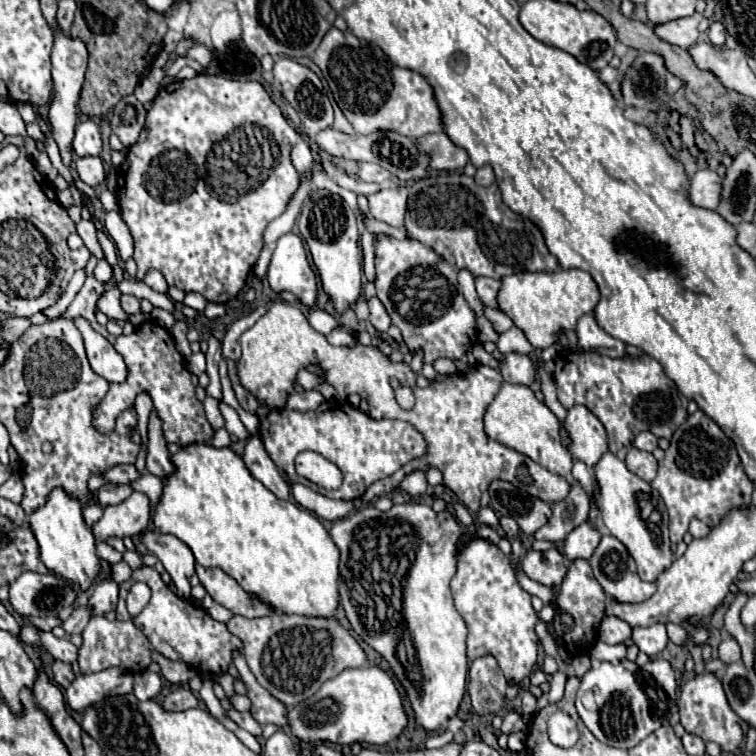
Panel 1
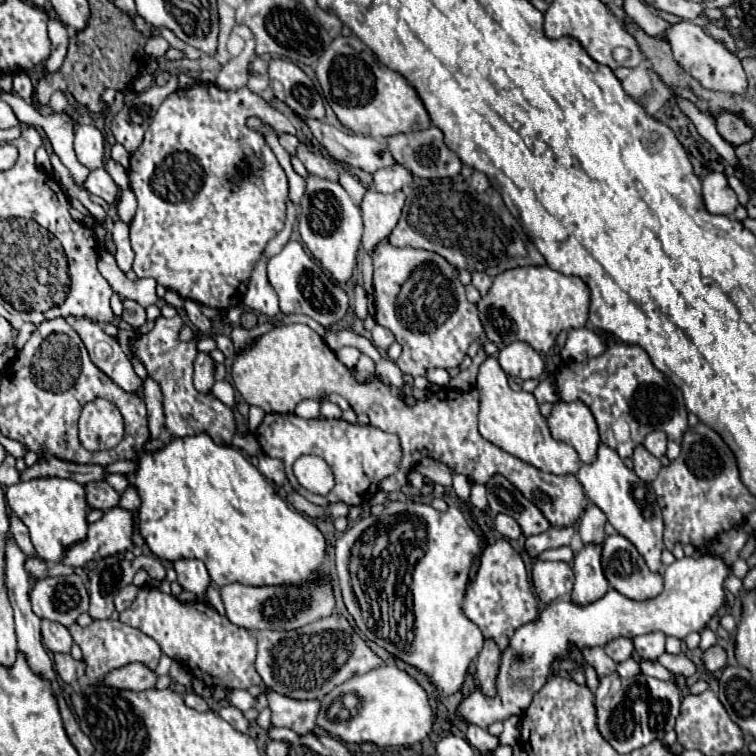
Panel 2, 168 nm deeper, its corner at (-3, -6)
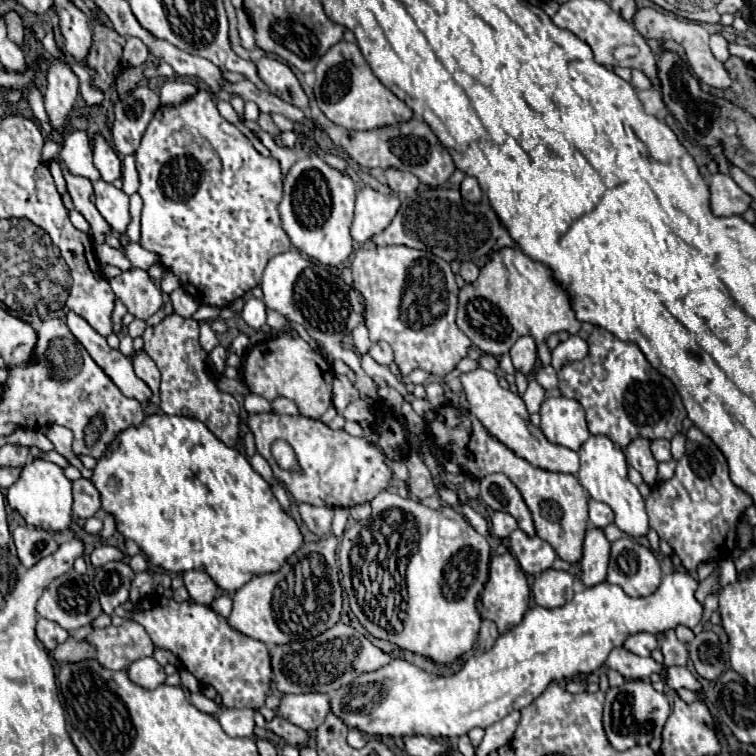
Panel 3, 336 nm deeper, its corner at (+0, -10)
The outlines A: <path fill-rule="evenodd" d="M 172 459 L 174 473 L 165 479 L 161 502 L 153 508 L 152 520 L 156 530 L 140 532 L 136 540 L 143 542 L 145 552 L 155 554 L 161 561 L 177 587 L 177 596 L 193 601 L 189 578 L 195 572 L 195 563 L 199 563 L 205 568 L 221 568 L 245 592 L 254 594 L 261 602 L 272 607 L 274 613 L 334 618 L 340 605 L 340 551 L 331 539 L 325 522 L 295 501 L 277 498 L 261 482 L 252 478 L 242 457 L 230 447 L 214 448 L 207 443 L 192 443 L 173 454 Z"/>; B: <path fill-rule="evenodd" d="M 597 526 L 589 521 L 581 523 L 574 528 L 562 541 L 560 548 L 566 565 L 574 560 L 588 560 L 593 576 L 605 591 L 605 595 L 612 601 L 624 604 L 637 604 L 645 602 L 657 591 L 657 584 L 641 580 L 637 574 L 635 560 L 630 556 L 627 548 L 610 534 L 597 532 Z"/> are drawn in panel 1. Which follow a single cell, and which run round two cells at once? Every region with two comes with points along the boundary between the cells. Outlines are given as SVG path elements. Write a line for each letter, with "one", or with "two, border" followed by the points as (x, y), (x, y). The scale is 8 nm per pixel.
A: two, border (156, 530), (176, 536), (192, 552), (196, 562)
B: two, border (603, 533), (596, 547), (588, 561)

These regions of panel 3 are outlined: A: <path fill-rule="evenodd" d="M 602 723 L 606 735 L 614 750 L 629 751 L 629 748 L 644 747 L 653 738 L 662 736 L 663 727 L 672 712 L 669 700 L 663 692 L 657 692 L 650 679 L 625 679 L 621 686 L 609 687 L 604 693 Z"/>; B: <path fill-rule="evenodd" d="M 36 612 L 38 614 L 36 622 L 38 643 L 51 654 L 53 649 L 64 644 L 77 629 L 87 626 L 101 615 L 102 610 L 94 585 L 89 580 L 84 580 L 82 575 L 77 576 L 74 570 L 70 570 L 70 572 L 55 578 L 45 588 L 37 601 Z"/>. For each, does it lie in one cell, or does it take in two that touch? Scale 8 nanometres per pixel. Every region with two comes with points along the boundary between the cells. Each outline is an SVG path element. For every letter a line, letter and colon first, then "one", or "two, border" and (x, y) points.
A: one
B: two, border (38, 617), (42, 616), (58, 623), (71, 634)

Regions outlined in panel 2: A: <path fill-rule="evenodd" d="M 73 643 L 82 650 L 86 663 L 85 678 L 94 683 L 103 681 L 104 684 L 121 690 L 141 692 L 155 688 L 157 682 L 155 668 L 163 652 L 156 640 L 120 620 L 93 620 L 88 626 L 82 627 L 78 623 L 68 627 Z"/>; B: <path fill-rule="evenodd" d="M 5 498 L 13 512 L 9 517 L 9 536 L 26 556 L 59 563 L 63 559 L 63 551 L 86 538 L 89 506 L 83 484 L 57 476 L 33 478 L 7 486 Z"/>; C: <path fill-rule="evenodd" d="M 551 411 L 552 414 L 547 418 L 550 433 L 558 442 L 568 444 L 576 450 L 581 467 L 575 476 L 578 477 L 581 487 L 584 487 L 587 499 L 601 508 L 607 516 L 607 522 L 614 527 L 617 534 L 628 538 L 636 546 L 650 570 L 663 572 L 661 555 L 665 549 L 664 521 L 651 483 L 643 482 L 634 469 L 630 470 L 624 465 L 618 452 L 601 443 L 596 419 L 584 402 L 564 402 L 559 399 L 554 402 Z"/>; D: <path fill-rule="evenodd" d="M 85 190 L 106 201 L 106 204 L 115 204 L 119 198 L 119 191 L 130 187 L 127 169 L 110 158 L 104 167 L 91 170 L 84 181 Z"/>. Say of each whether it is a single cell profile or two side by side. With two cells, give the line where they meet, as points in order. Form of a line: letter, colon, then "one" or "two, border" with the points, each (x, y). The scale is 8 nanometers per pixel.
A: two, border (154, 670), (145, 663), (136, 661), (112, 669), (102, 679)
B: two, border (12, 513), (27, 528), (30, 541), (37, 556)
C: two, border (600, 442), (597, 446), (595, 458), (591, 462), (581, 463)
D: two, border (103, 167), (111, 178), (120, 189)

